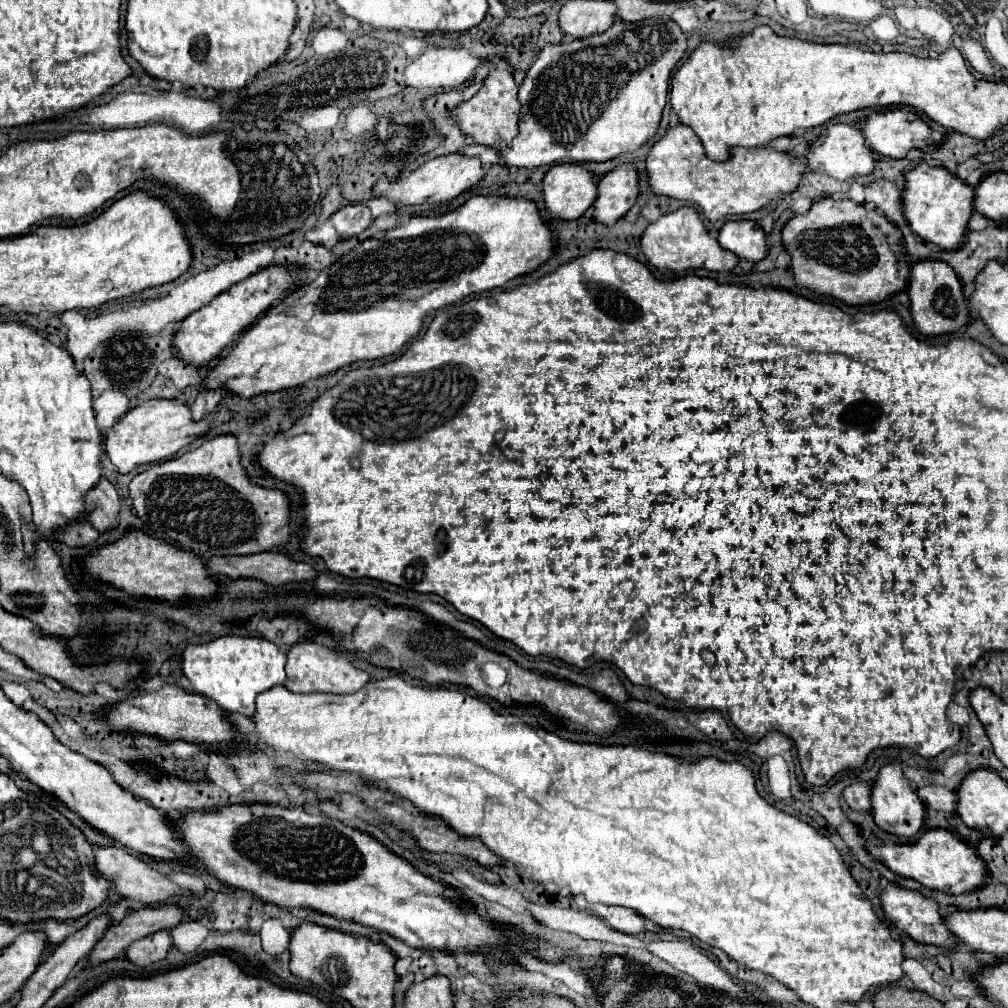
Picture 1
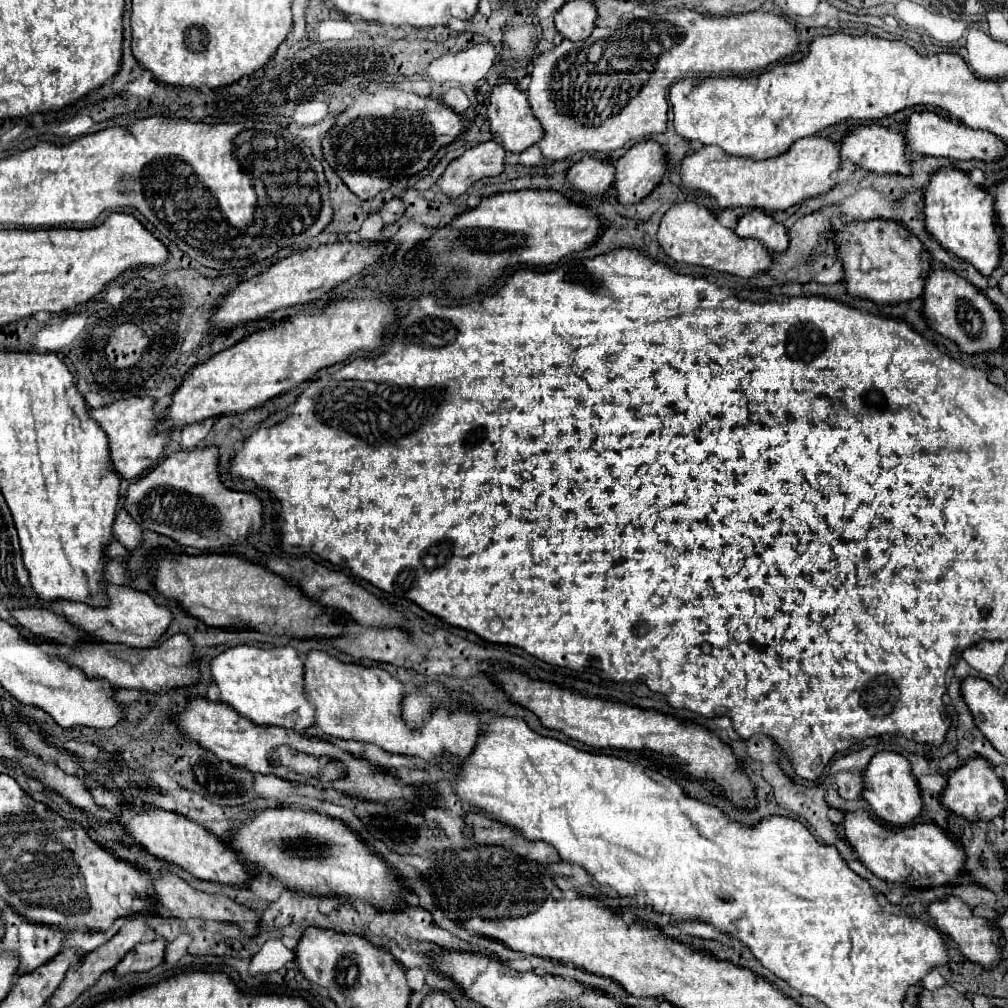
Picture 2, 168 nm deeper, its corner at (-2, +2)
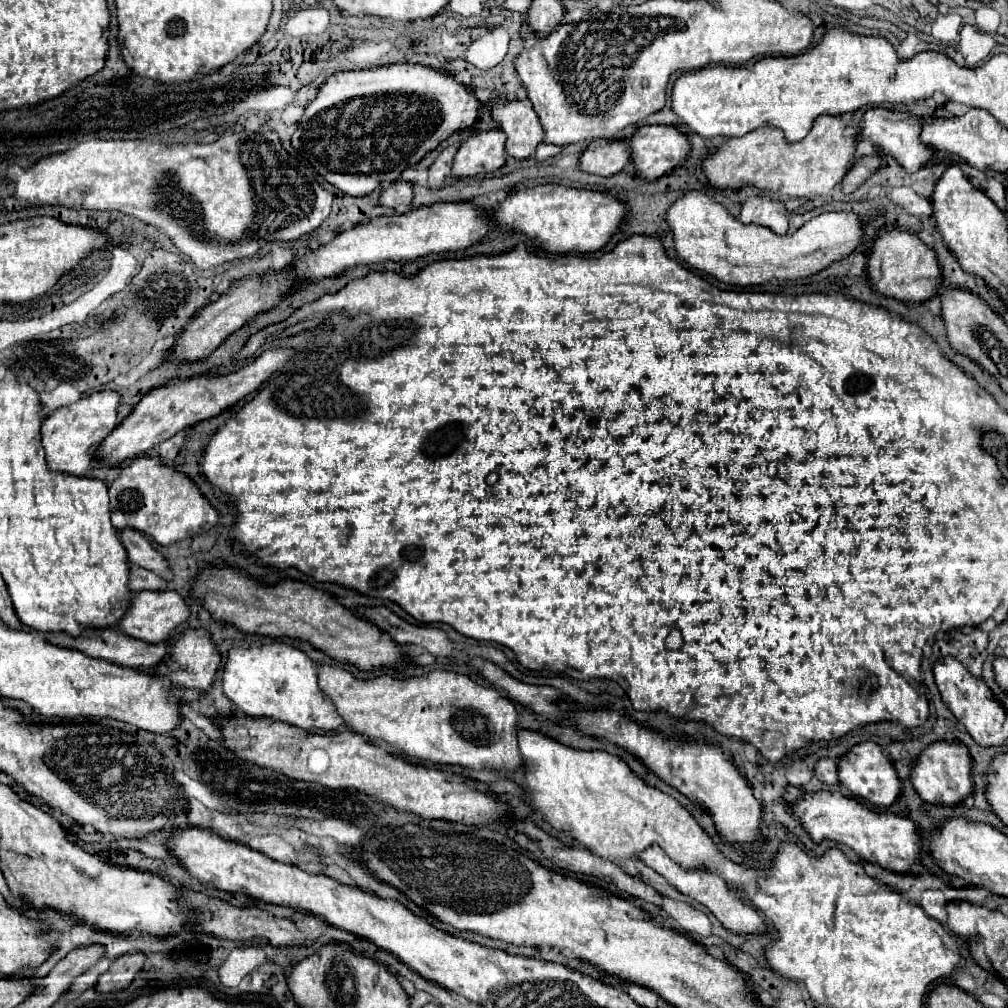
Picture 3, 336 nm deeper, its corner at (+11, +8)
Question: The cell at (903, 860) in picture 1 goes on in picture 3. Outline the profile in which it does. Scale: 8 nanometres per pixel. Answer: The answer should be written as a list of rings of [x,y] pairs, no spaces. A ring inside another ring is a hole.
[[[804,792],[800,798],[796,798],[792,804],[792,816],[800,820],[800,824],[806,828],[806,834],[820,844],[822,840],[834,840],[840,842],[856,854],[860,854],[864,860],[878,864],[890,872],[908,872],[914,862],[918,862],[918,832],[910,818],[896,816],[892,812],[874,812],[868,810],[862,802],[842,796],[840,792]]]

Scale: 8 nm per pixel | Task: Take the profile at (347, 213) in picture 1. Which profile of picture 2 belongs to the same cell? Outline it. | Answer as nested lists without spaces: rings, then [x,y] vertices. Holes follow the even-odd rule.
[[[393,198],[391,202],[387,202],[385,206],[383,206],[383,220],[385,220],[385,224],[393,224],[401,214],[403,214],[403,204],[401,204],[401,200],[399,198]]]

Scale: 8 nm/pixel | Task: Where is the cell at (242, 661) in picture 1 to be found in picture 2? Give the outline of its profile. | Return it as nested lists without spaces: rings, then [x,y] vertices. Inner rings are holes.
[[[239,644],[239,646],[227,648],[219,656],[215,656],[209,662],[209,670],[211,670],[213,684],[219,688],[221,702],[233,706],[235,712],[249,718],[251,722],[273,724],[273,726],[281,726],[281,728],[295,730],[295,732],[303,732],[305,728],[313,726],[315,710],[303,696],[303,660],[291,646],[277,646],[277,648],[265,650],[265,648],[257,648],[257,646]]]

